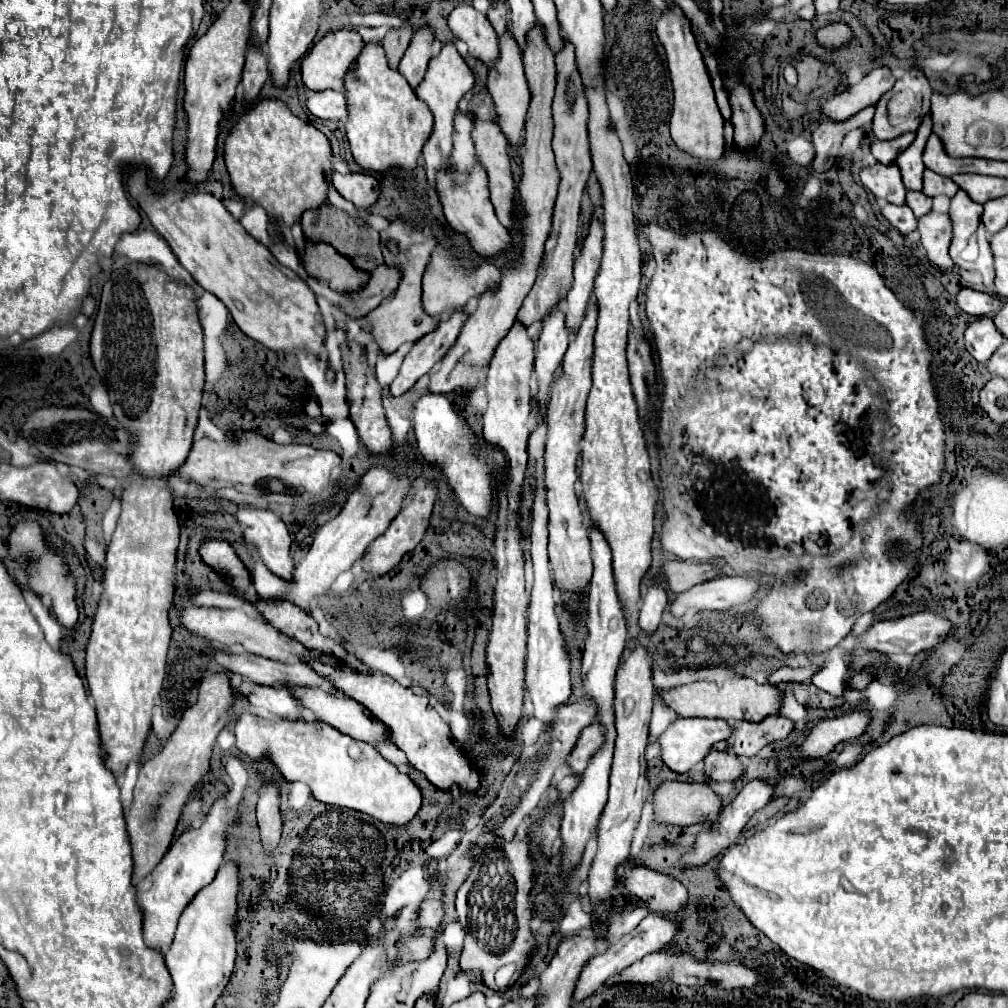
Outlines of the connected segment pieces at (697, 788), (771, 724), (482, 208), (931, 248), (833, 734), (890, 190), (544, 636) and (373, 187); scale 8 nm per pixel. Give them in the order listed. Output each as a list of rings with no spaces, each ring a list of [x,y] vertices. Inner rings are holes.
[[[664,782],[654,794],[654,812],[658,822],[688,826],[706,818],[716,818],[722,810],[720,796],[706,784]]]
[[[768,716],[762,722],[736,722],[734,734],[718,742],[714,748],[728,750],[734,744],[742,744],[742,756],[754,756],[770,742],[784,740],[794,730],[794,722],[784,716]]]
[[[474,164],[474,170],[468,178],[464,178],[456,166],[450,172],[442,172],[438,176],[438,196],[444,206],[444,216],[446,222],[460,234],[468,236],[472,248],[482,254],[482,256],[494,256],[500,250],[506,250],[510,246],[510,234],[508,230],[498,222],[494,214],[494,206],[490,202],[488,194],[488,182],[486,182],[486,172],[480,164]]]
[[[930,210],[926,216],[918,218],[918,232],[922,236],[922,246],[926,248],[928,260],[938,268],[952,268],[952,258],[948,256],[948,244],[952,240],[952,222],[948,214]]]
[[[852,712],[848,716],[838,716],[830,720],[816,722],[804,744],[800,746],[802,758],[820,758],[828,754],[838,742],[858,738],[866,726],[868,726],[868,714],[866,712]]]
[[[874,164],[860,172],[862,184],[878,198],[884,198],[892,204],[904,204],[906,188],[902,184],[900,170],[896,164]]]
[[[540,472],[536,474],[536,498],[534,498],[534,522],[532,522],[532,536],[530,536],[530,556],[534,564],[534,586],[532,586],[532,600],[530,600],[530,624],[528,624],[528,670],[526,670],[526,684],[530,688],[530,698],[534,704],[534,716],[544,724],[550,724],[554,718],[554,708],[568,702],[572,686],[570,686],[570,658],[564,646],[564,638],[558,626],[558,618],[554,612],[554,580],[548,566],[548,510],[544,504],[544,484]]]
[[[332,174],[332,184],[334,188],[352,204],[356,204],[362,210],[368,210],[378,202],[380,196],[380,184],[374,176],[370,174]]]

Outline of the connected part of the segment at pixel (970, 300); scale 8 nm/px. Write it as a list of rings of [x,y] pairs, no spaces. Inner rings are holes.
[[[962,288],[960,294],[956,296],[956,302],[964,312],[968,312],[972,316],[986,316],[986,314],[998,312],[1000,306],[1002,306],[998,296],[978,292],[978,290],[972,290],[972,288]]]

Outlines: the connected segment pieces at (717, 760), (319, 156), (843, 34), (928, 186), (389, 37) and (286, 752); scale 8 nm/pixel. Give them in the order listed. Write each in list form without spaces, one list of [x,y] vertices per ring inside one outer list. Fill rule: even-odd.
[[[712,750],[706,758],[704,758],[704,764],[706,764],[706,774],[710,780],[714,782],[734,782],[742,776],[744,772],[744,766],[740,762],[740,758],[732,752],[720,752],[720,750]]]
[[[280,100],[252,104],[226,138],[224,156],[236,194],[262,206],[272,220],[280,220],[288,228],[300,222],[306,210],[328,204],[328,176],[334,172],[330,140],[294,116]]]
[[[834,22],[816,30],[816,42],[826,50],[840,50],[854,40],[854,32],[846,22]]]
[[[928,168],[924,170],[924,194],[928,194],[928,196],[946,194],[946,196],[952,198],[956,192],[958,192],[958,184],[952,178],[930,172]]]
[[[404,24],[402,28],[394,28],[386,34],[386,38],[382,40],[382,48],[386,52],[386,58],[388,58],[388,64],[390,68],[398,68],[410,40],[412,40],[412,34],[414,30],[410,28],[410,24]]]
[[[242,682],[238,692],[248,698],[254,712],[270,718],[280,718],[278,722],[272,722],[262,720],[250,712],[244,712],[238,718],[234,730],[236,746],[250,758],[260,760],[262,756],[268,756],[274,764],[278,764],[286,780],[306,782],[320,802],[370,814],[384,824],[406,826],[422,808],[422,792],[408,774],[402,774],[370,744],[344,736],[328,724],[314,724],[316,716],[312,716],[308,708],[296,702],[296,698],[286,688],[248,686]]]

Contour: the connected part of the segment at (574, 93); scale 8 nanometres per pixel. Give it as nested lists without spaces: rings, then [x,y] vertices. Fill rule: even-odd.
[[[564,44],[564,48],[556,54],[556,96],[552,104],[554,114],[554,154],[556,154],[556,166],[560,172],[560,186],[558,186],[558,198],[554,206],[554,218],[552,218],[552,232],[548,236],[544,258],[538,270],[536,284],[528,292],[528,296],[522,302],[522,308],[518,312],[518,320],[526,326],[530,326],[536,320],[542,320],[548,310],[566,296],[570,284],[572,284],[572,260],[574,260],[574,248],[578,238],[578,224],[580,224],[580,204],[584,196],[584,188],[588,184],[588,176],[592,172],[592,160],[590,160],[590,146],[588,146],[588,102],[584,96],[584,86],[580,72],[576,68],[574,60],[574,48],[572,44]]]

